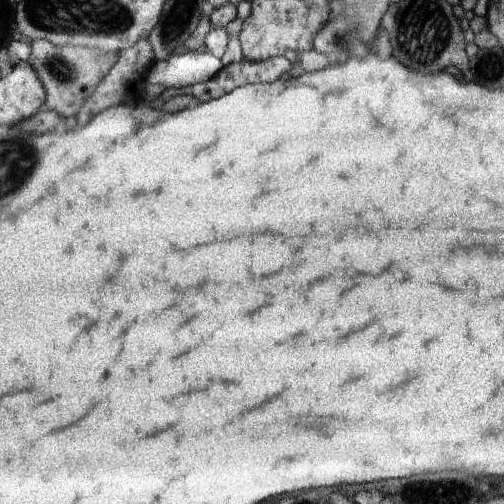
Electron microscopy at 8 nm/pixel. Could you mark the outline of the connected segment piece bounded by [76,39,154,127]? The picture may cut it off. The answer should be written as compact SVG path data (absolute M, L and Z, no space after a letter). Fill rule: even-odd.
M140 39L134 46L119 51L116 64L110 69L110 72L102 79L102 82L96 87L92 96L84 102L82 108L78 111L76 115L78 126L86 126L91 118L94 118L100 112L104 112L107 108L144 99L145 83L142 76L144 76L144 72L146 72L146 69L153 61L154 52L152 52L152 46L150 46L148 39Z

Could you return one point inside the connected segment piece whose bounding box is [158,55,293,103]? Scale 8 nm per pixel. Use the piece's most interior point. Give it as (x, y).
(242, 73)

